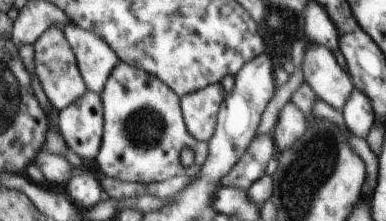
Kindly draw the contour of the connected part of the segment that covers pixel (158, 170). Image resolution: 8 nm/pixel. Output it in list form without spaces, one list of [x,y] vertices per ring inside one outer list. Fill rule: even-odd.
[[[119,62],[118,66],[114,67],[100,95],[104,126],[102,145],[100,145],[100,151],[94,159],[96,171],[99,174],[120,179],[124,183],[140,183],[147,186],[150,183],[166,181],[177,176],[188,178],[200,173],[202,165],[208,158],[209,147],[206,142],[197,141],[190,136],[183,119],[180,97],[175,95],[166,83],[162,83],[154,75],[150,75],[138,67]],[[184,147],[188,147],[194,152],[194,164],[190,167],[184,167],[180,162],[180,151]]]

